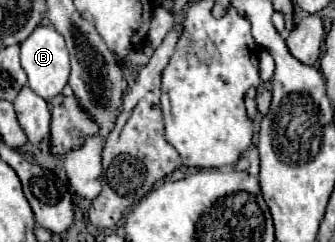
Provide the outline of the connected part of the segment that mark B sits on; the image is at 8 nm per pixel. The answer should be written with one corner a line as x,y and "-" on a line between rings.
38,25
32,31
32,35
20,43
20,61
22,61
22,69
28,75
28,85
46,101
62,93
62,87
68,83
68,75
70,75
70,61
68,61
68,49
64,37
50,27
52,25

